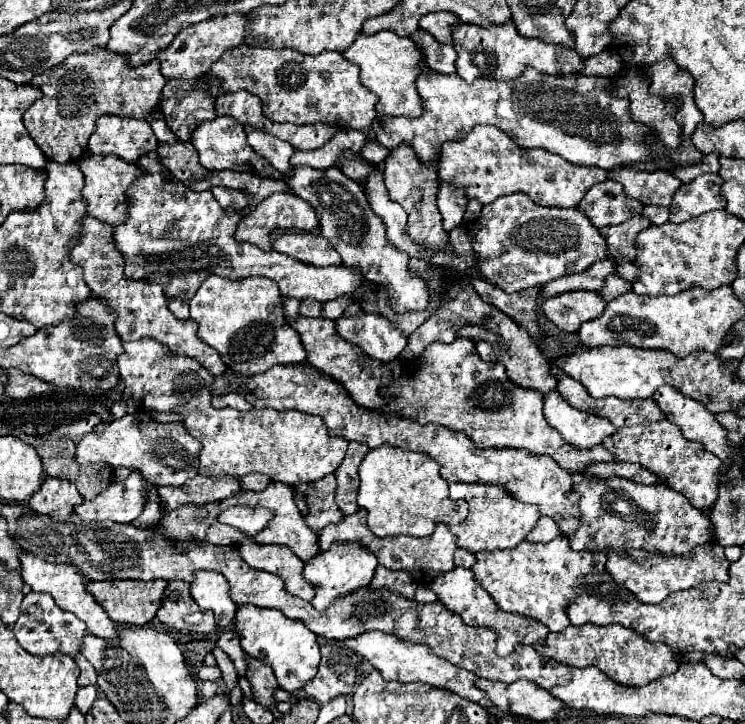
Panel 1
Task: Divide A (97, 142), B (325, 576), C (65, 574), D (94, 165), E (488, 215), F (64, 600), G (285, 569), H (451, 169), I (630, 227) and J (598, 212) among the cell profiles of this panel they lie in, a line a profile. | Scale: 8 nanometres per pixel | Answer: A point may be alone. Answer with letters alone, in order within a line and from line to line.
A
B
C F
D
E
G
H
I
J

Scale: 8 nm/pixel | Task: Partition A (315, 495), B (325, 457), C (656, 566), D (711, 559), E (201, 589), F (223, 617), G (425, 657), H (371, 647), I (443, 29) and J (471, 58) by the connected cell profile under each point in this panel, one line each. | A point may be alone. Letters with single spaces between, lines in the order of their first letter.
A
B
C D
E F
G H
I
J

